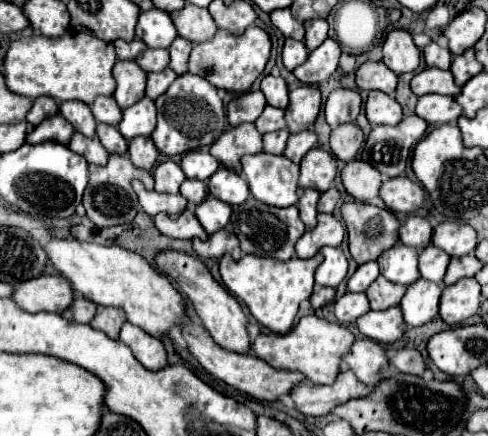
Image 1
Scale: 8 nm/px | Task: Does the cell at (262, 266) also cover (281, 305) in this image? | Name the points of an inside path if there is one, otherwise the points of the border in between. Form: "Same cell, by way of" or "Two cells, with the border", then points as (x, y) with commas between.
Same cell, by way of (285, 297)

